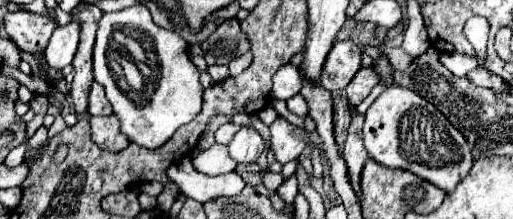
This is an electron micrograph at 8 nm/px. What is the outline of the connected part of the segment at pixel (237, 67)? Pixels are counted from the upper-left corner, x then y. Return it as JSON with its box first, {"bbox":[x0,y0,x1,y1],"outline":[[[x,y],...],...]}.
{"bbox":[228,53,252,77],"outline":[[[244,53],[244,55],[240,55],[240,57],[234,57],[234,61],[228,63],[230,75],[232,75],[232,77],[240,75],[240,73],[250,65],[250,61],[252,61],[252,53]]]}

